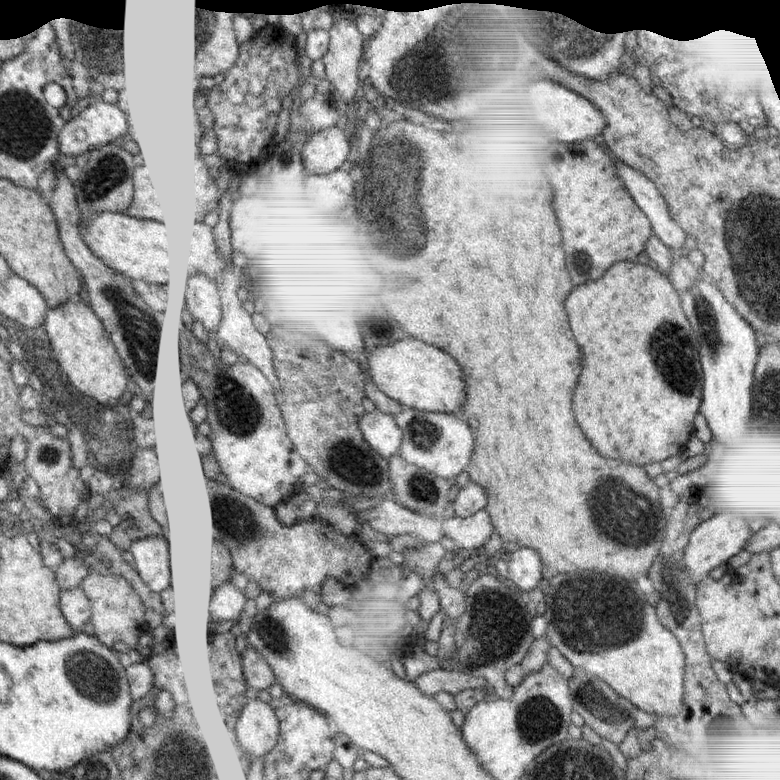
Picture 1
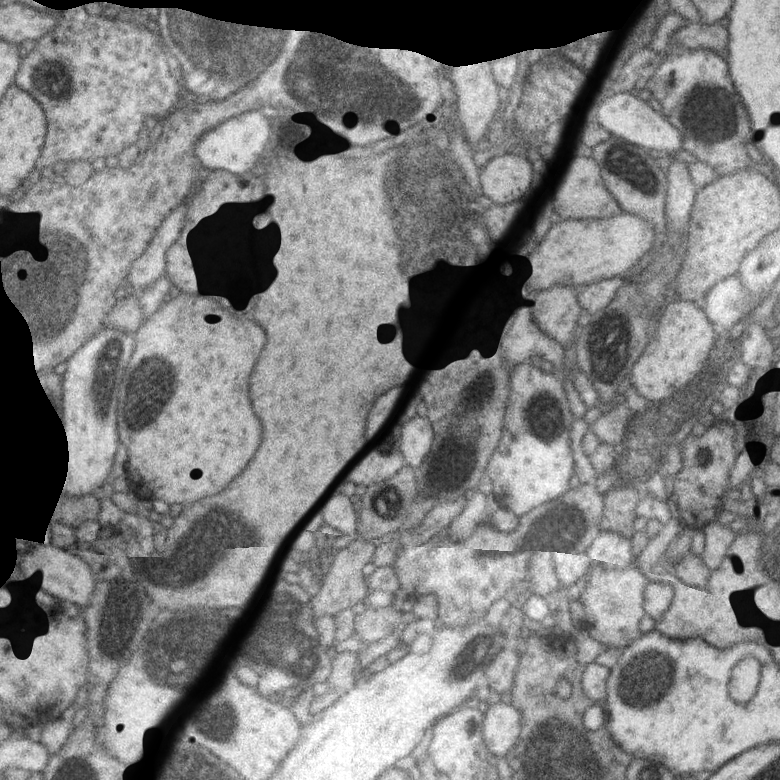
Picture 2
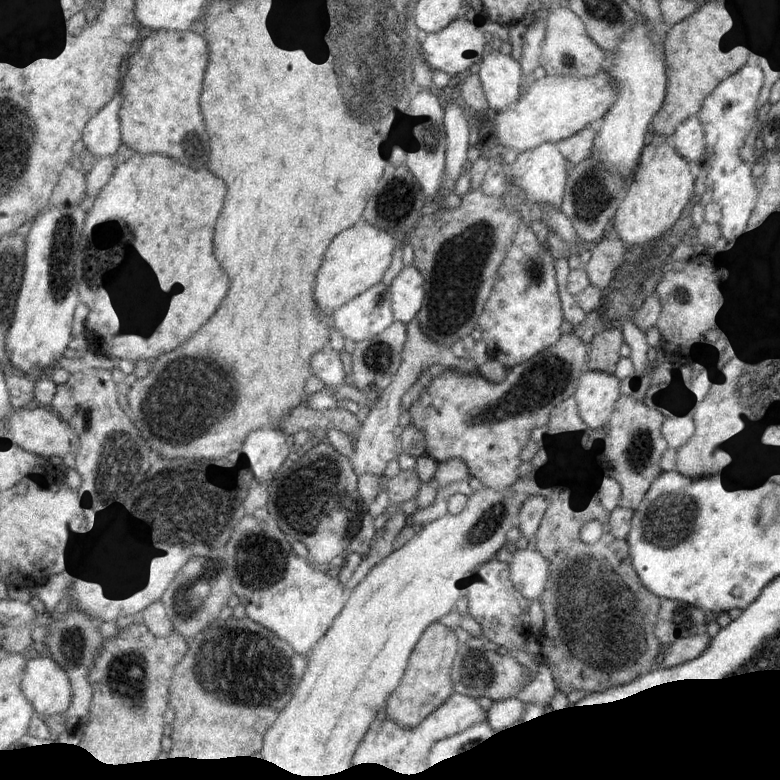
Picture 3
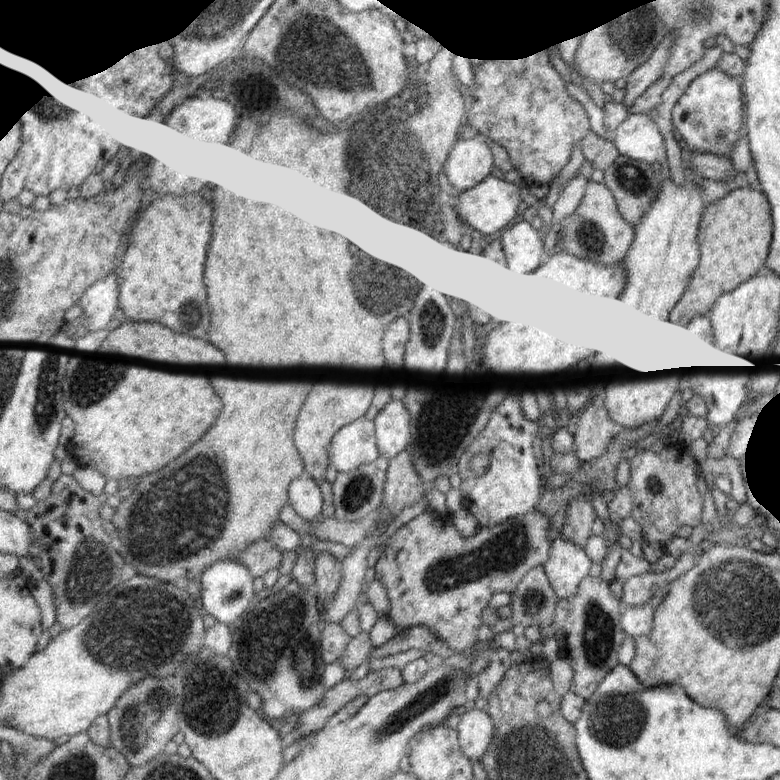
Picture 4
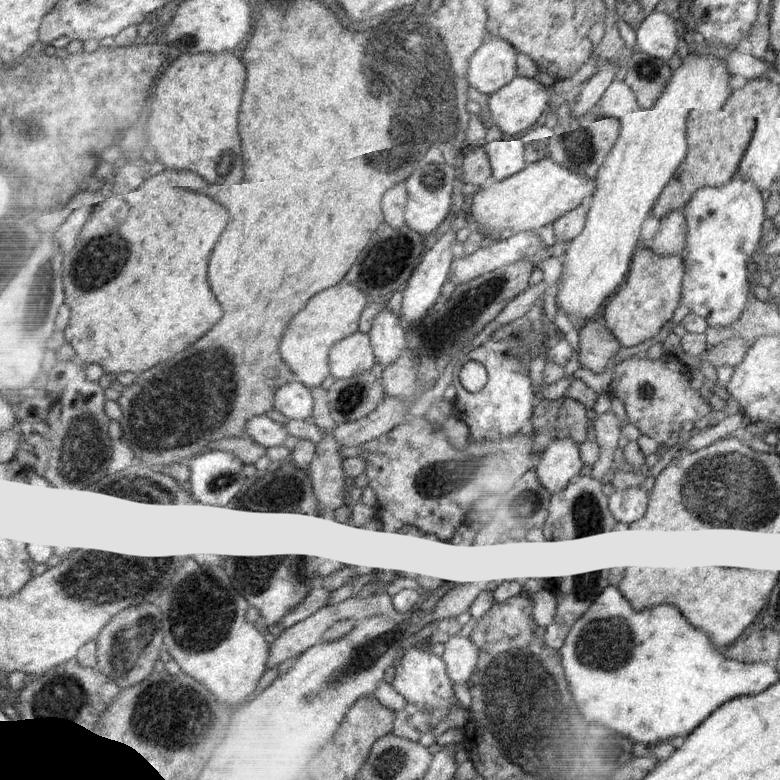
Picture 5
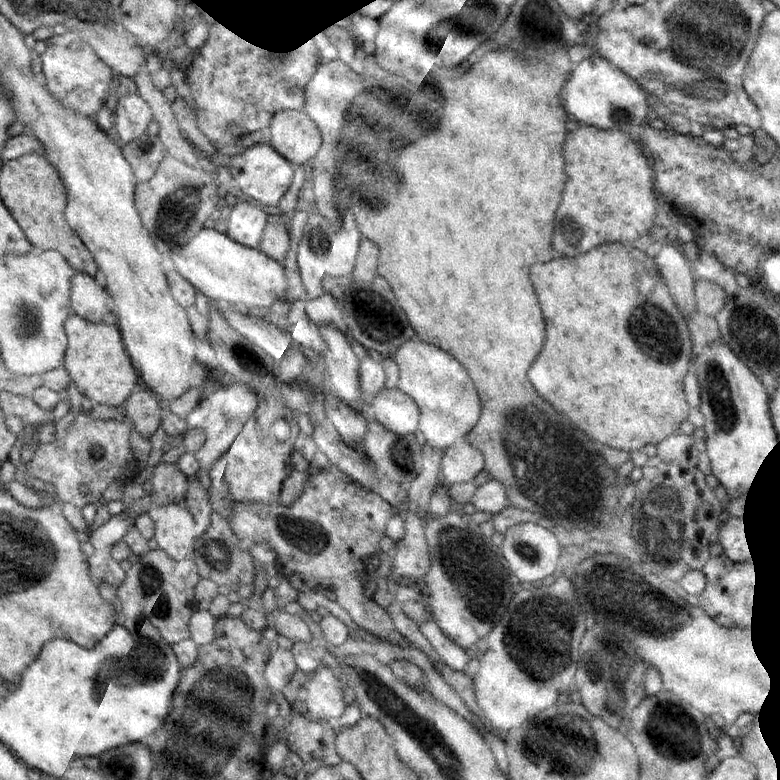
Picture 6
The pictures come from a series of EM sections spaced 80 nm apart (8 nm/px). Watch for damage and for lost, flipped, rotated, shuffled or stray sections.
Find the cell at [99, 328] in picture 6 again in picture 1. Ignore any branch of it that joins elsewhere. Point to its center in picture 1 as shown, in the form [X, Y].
[82, 347]

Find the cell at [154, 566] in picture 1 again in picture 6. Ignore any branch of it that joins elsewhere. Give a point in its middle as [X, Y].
[176, 531]

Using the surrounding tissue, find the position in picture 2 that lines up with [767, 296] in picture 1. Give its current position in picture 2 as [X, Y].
[51, 333]

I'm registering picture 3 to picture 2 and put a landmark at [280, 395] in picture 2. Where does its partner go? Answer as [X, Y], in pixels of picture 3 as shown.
[241, 248]

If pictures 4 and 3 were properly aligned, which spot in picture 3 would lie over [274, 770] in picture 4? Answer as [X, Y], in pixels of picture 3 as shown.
[330, 610]

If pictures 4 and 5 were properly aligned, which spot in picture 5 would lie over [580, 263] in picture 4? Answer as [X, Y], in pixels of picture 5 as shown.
[566, 165]

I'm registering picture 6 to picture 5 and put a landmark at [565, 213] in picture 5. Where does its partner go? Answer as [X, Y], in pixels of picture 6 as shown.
[181, 281]

